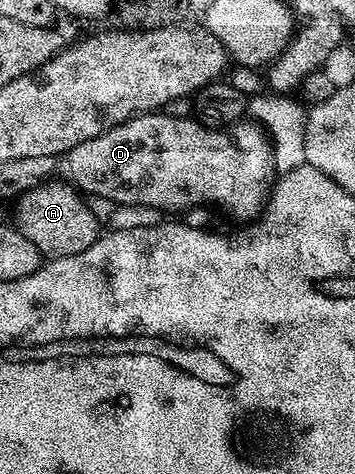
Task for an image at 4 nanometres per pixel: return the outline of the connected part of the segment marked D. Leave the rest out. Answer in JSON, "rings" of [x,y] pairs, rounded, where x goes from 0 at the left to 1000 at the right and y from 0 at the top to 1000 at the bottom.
{"rings":[[[479,238],[383,243],[189,319],[180,361],[186,352],[194,384],[223,405],[301,420],[310,432],[406,432],[448,449],[535,445],[544,437],[617,437],[654,460],[682,462],[670,466],[724,462],[777,384],[772,314],[758,283],[715,255],[673,255],[628,272],[580,268],[546,247],[521,251],[513,243],[468,241]]]}

